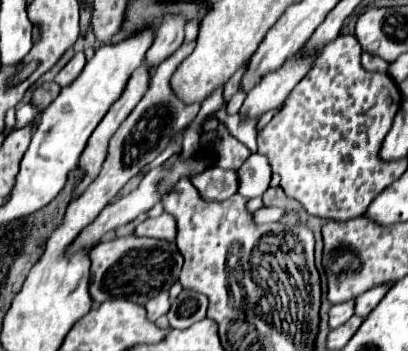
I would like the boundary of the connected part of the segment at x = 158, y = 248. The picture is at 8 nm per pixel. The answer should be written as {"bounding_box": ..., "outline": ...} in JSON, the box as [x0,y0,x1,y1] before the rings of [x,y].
{"bounding_box":[90,236,182,304],"outline":[[[138,236],[100,242],[92,248],[90,260],[90,294],[96,304],[106,300],[132,300],[136,304],[146,304],[146,300],[170,290],[182,268],[182,254],[174,242]]]}

